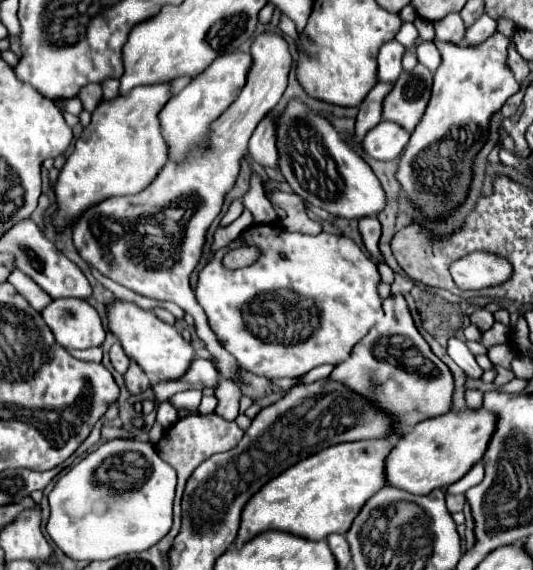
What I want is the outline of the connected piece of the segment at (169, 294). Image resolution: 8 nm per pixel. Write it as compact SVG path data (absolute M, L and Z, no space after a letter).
M262 33L252 43L254 65L238 99L228 111L210 125L210 143L190 149L178 163L168 161L160 175L142 193L130 197L110 197L86 209L74 225L74 245L82 259L96 267L104 277L156 301L172 301L194 317L196 333L214 357L222 379L240 379L238 361L218 343L206 323L206 313L190 287L190 275L202 259L206 231L222 209L224 195L234 187L240 175L240 163L248 153L248 141L266 113L270 113L284 95L292 57L288 43L274 33Z

